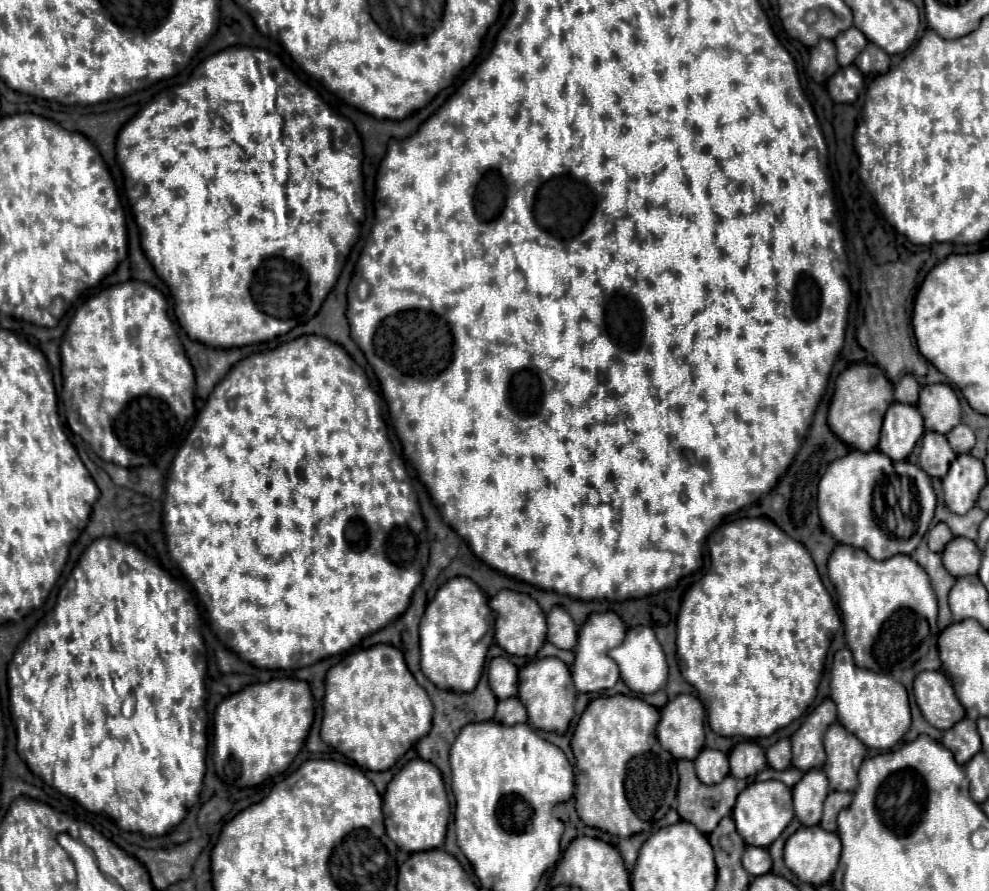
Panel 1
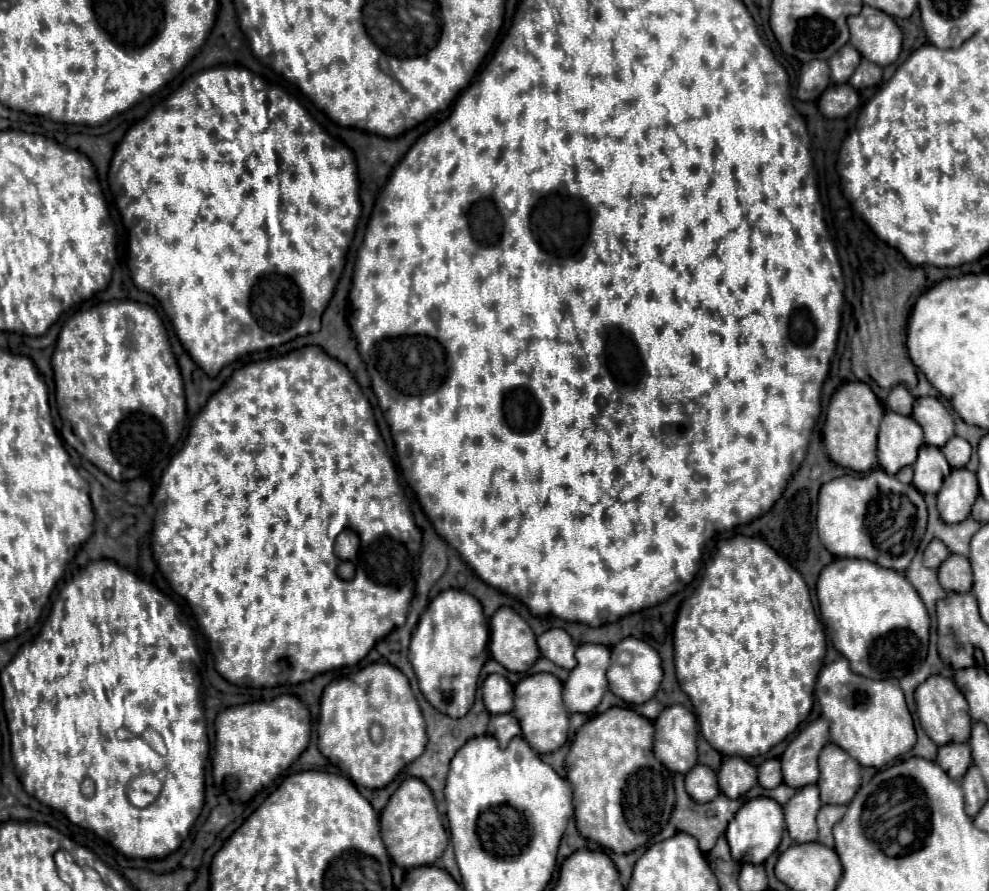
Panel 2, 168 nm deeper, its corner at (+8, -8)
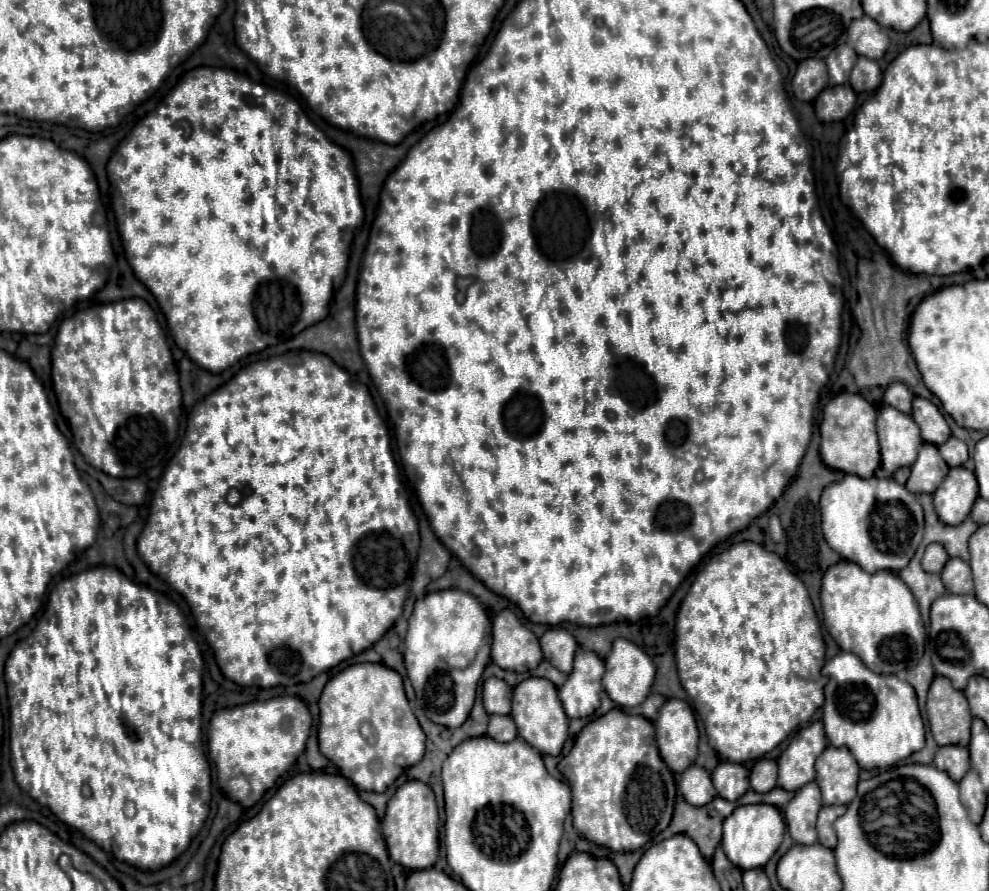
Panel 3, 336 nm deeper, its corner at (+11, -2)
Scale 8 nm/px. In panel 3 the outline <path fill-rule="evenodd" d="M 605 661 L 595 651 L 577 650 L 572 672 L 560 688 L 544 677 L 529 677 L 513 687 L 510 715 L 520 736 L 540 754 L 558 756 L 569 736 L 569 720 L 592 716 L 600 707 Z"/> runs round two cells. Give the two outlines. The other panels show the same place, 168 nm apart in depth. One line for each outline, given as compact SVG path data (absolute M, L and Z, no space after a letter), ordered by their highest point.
M577 650L572 672L557 691L570 719L592 716L600 707L605 661L595 651Z
M540 676L524 679L517 687L513 687L510 715L516 723L518 736L528 745L543 755L560 754L564 741L569 736L569 717L564 711L555 683Z

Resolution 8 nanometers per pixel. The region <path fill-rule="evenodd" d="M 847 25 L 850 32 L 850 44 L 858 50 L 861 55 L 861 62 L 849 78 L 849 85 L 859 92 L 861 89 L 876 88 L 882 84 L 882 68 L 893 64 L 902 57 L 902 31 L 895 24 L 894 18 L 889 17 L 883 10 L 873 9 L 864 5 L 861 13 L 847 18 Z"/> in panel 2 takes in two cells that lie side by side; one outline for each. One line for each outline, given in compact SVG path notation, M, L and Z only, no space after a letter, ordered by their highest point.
M864 5L861 13L847 18L850 44L860 53L861 58L886 67L902 57L902 31L883 10Z
M862 58L860 65L849 78L849 85L859 92L861 89L876 88L882 84L882 67Z

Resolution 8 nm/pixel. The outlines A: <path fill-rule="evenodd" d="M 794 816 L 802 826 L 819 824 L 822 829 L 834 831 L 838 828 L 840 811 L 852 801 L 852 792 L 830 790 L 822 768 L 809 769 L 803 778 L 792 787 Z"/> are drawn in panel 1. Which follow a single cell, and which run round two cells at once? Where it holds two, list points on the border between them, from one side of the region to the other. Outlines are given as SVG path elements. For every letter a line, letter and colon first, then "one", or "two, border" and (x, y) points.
A: two, border (830, 790), (822, 802), (819, 823)

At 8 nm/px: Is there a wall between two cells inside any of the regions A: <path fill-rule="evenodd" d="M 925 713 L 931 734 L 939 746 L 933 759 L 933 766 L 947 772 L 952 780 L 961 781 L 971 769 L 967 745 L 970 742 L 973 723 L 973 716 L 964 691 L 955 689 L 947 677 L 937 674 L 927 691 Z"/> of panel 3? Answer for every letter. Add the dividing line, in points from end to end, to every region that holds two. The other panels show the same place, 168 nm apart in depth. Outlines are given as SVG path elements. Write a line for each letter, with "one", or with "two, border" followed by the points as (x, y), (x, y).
A: two, border (939, 746), (959, 744), (966, 747)

